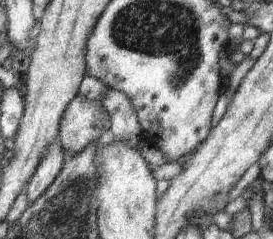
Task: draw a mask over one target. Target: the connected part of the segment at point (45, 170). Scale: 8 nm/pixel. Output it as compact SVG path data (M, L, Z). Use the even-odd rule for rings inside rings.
M59 140L50 143L50 146L45 148L45 153L42 153L37 169L25 186L29 204L54 182L62 168L65 153Z

